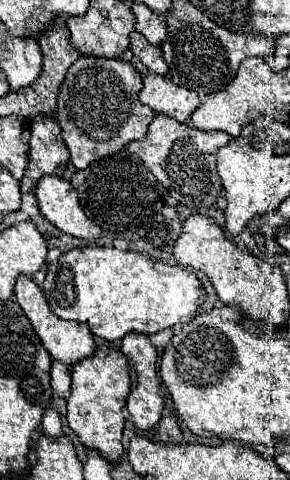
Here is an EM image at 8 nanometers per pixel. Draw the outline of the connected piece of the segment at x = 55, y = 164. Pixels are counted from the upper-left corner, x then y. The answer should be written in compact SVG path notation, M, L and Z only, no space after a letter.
M39 115L31 119L29 165L21 179L21 191L29 193L45 175L63 175L69 161L69 149L61 139L61 129L55 119Z

